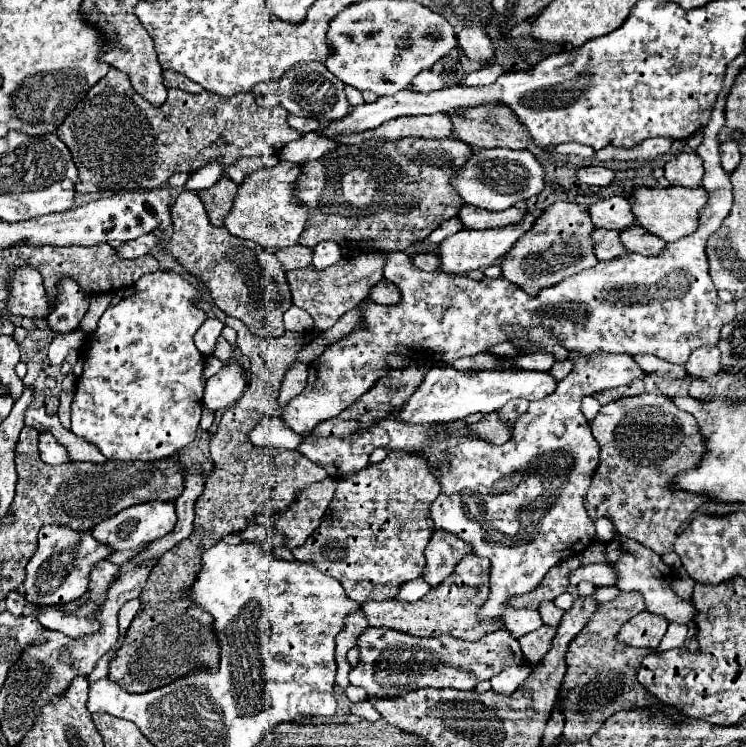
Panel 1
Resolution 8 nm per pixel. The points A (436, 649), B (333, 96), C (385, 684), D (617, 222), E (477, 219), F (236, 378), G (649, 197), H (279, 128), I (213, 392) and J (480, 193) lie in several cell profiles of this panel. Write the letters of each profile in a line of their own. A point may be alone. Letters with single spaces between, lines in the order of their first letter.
A C
B
D
E
F I
G
H
J

